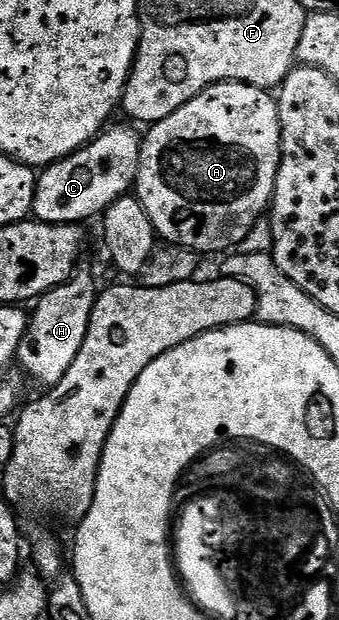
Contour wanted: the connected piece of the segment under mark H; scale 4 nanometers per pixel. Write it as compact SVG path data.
M82 271L37 300L36 309L34 313L31 312L28 321L28 339L35 344L34 351L29 345L23 345L18 348L16 359L19 364L22 362L27 373L42 388L55 387L71 368L76 354L83 348L97 296L95 281Z

